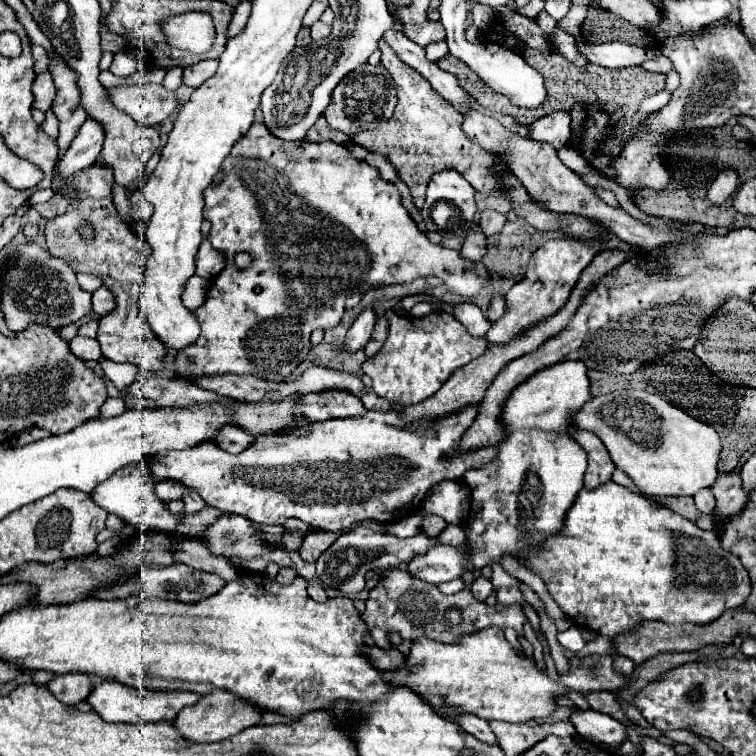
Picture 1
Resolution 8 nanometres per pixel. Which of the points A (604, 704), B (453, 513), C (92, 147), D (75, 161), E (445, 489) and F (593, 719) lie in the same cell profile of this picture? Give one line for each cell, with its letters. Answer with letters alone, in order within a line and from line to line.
A
B E
C D
F

